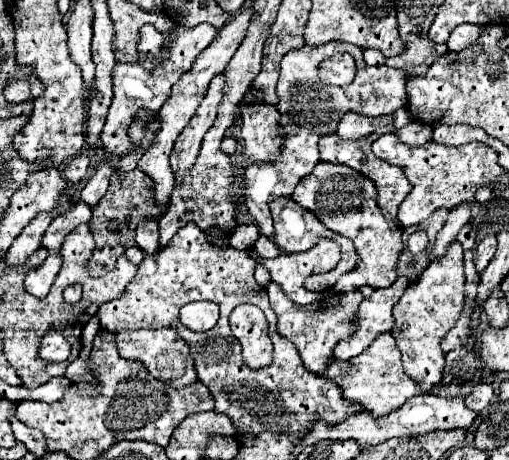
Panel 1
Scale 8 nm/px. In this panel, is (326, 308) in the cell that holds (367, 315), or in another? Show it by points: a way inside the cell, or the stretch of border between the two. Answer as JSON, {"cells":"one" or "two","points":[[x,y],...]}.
{"cells":"two","points":[[334,356],[333,351],[335,345],[338,345],[343,339],[346,339],[353,332],[355,313],[357,313],[359,305],[364,301],[364,298]]}

